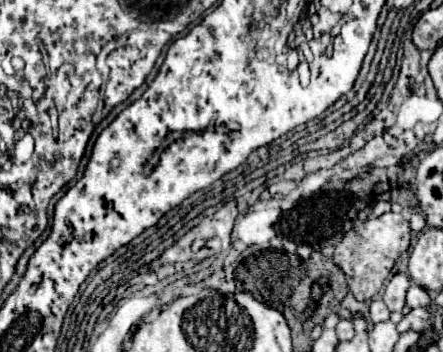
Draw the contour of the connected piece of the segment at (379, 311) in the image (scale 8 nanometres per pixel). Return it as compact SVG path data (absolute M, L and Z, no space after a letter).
M374 299L374 301L372 301L368 319L370 319L372 323L380 323L380 321L388 321L388 319L390 319L390 311L386 311L386 305L382 303L382 299Z

